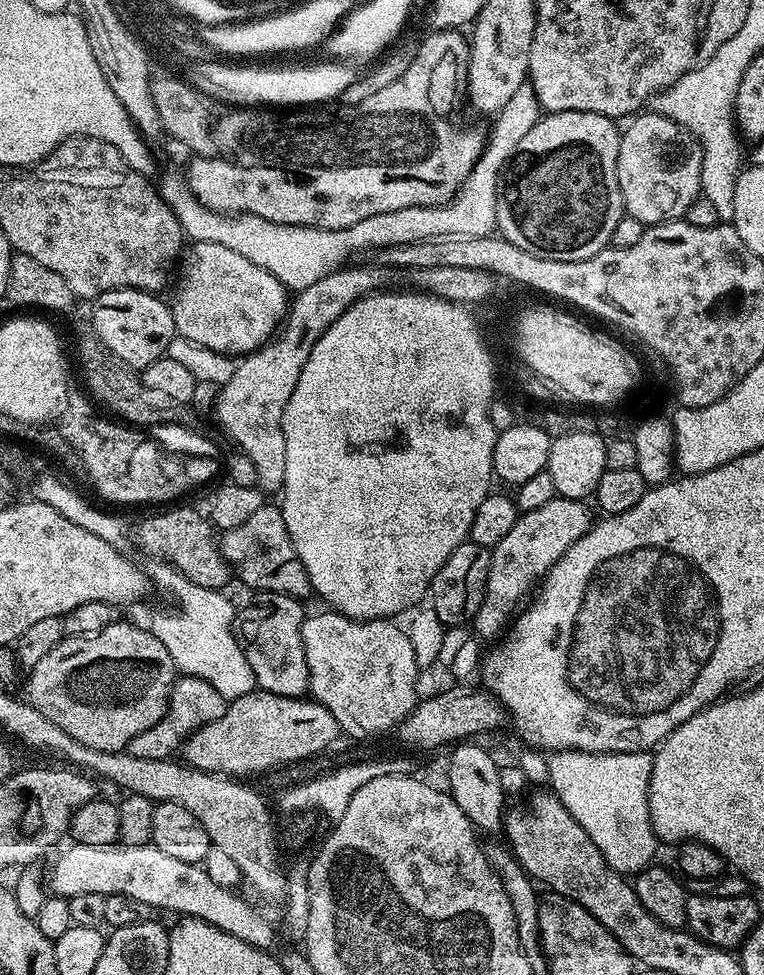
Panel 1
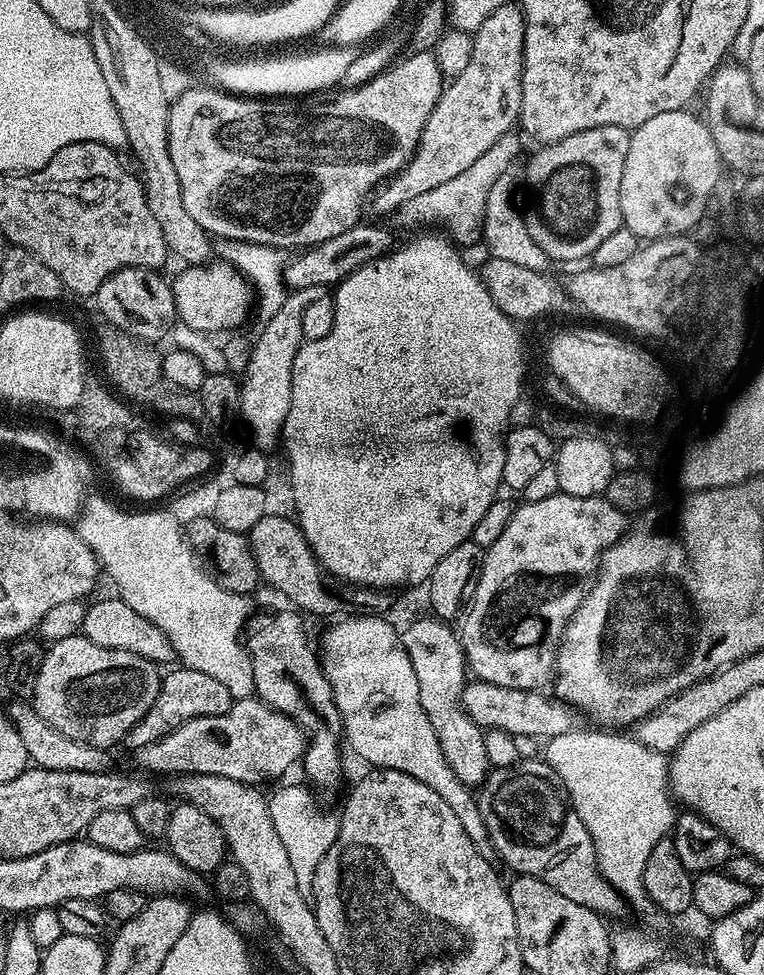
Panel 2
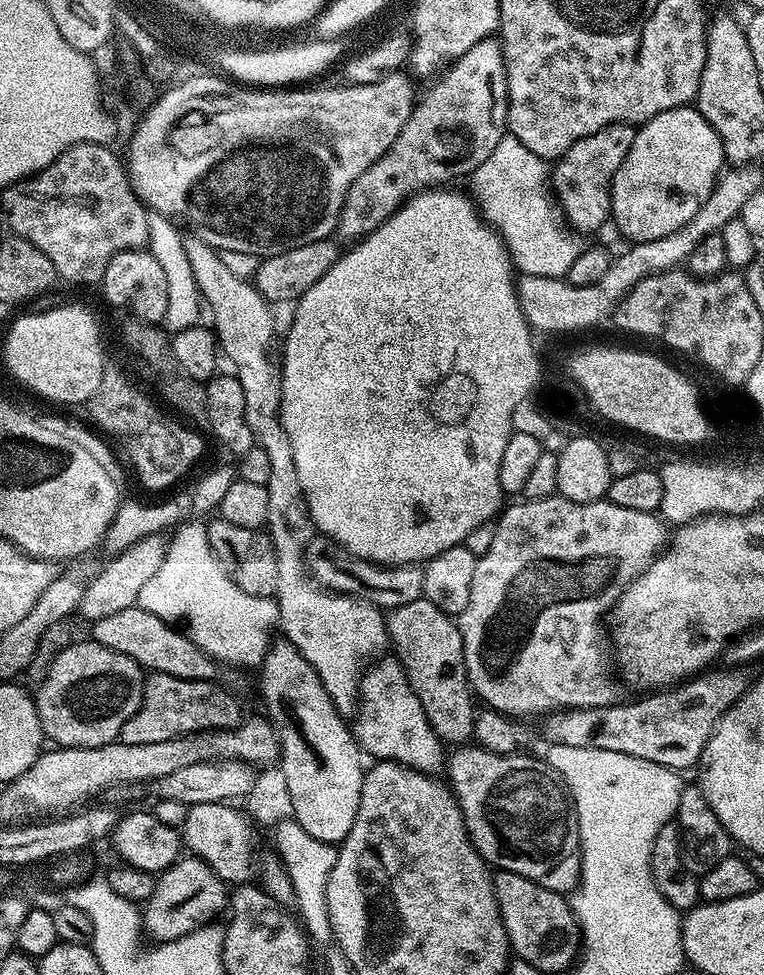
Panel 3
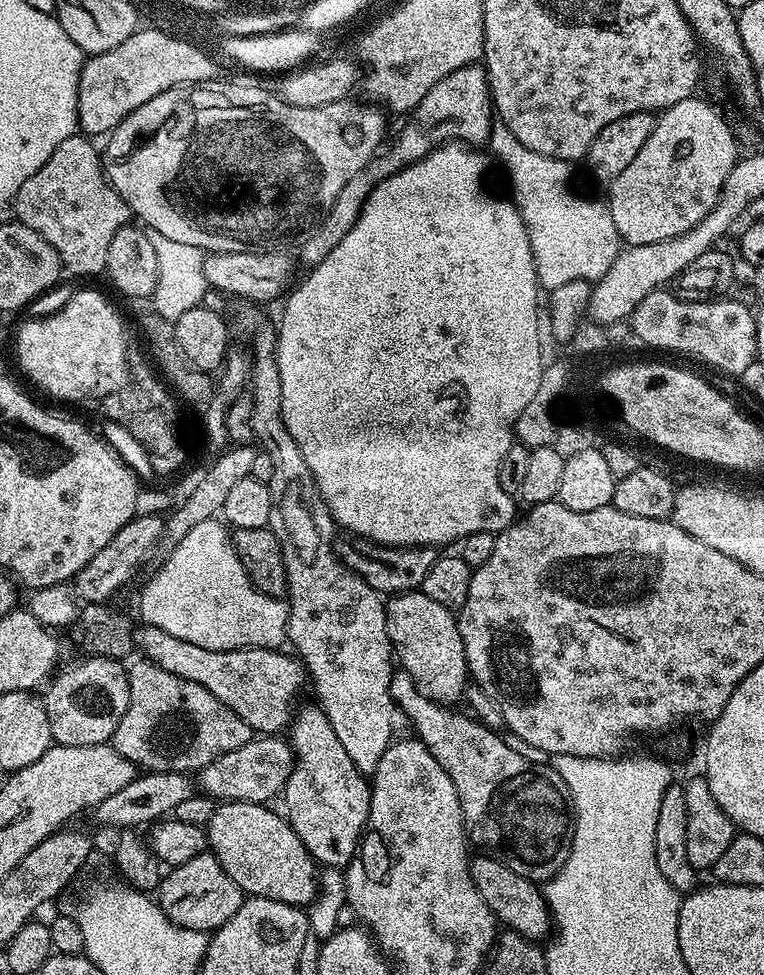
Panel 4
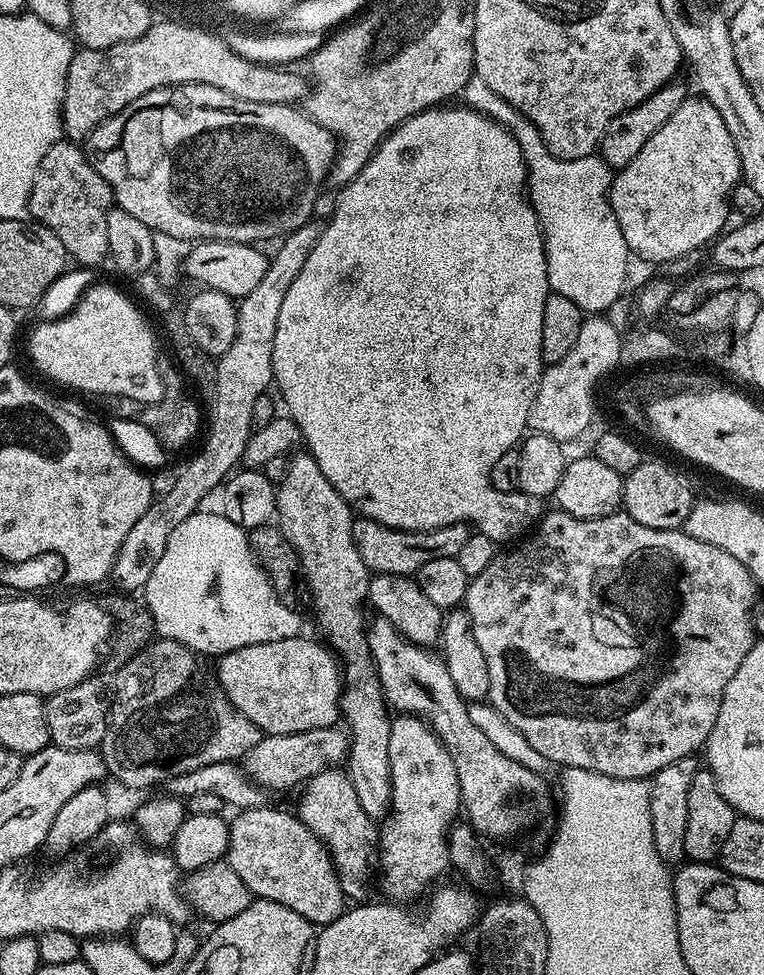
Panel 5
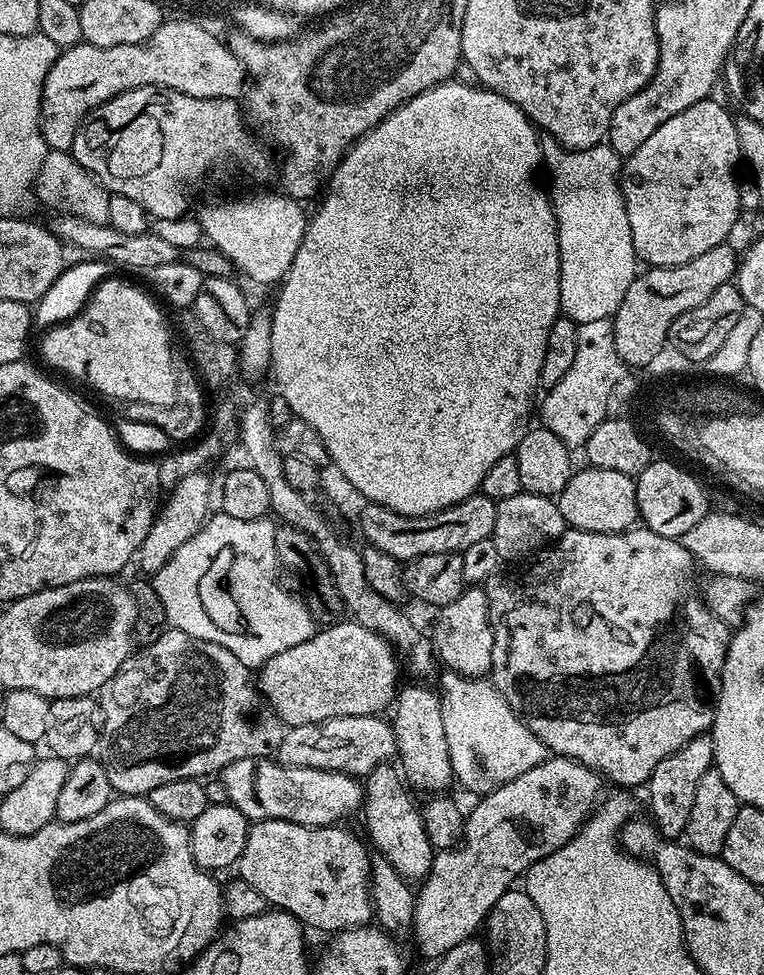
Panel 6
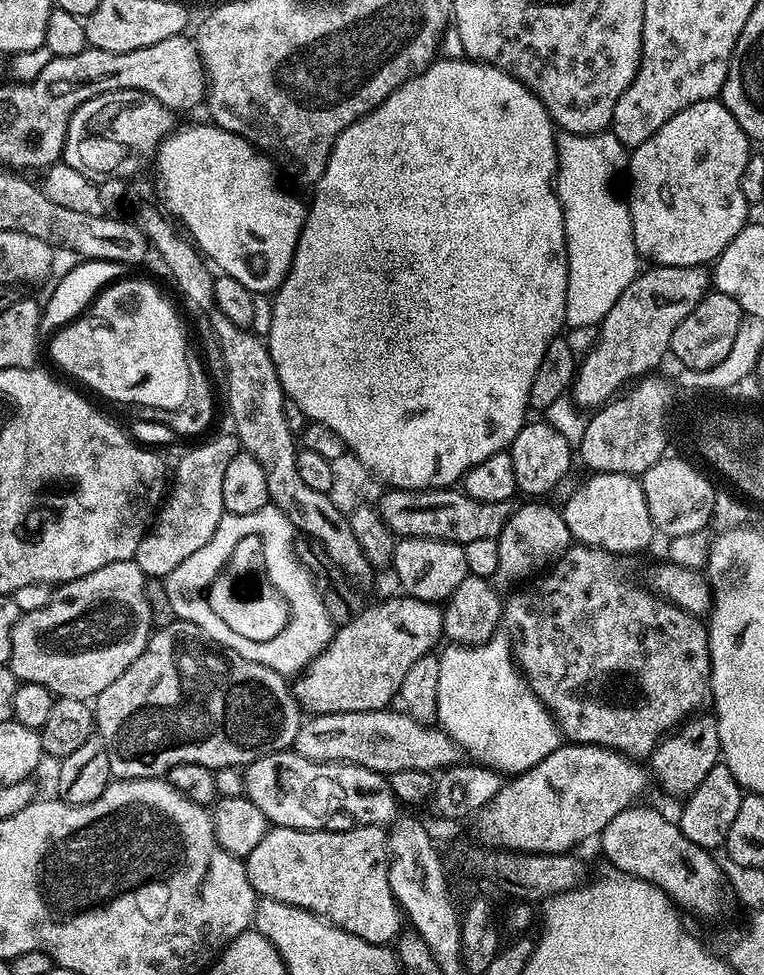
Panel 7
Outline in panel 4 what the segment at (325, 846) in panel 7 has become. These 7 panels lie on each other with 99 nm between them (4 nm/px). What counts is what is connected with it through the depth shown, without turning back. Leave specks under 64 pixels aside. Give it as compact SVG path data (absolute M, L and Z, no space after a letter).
M237 800L217 803L206 826L207 847L218 858L222 870L226 870L248 896L308 906L318 895L318 864L287 819L279 811L270 809L263 804Z

